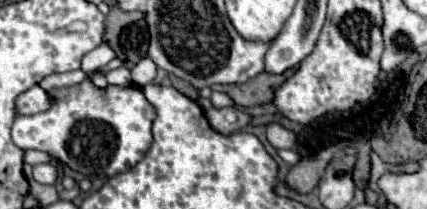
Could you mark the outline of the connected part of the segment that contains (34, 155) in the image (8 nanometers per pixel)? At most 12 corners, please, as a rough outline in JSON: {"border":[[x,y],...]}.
{"border":[[27,150],[25,162],[35,166],[51,162],[51,156],[39,150]]}

